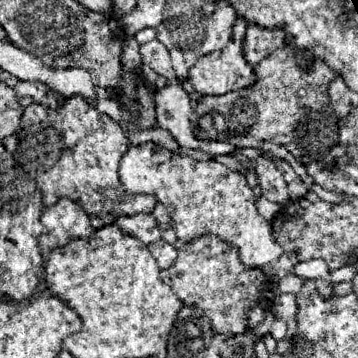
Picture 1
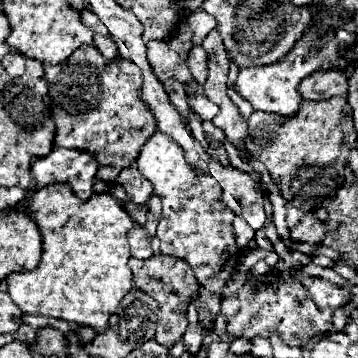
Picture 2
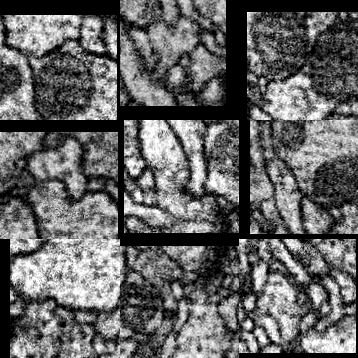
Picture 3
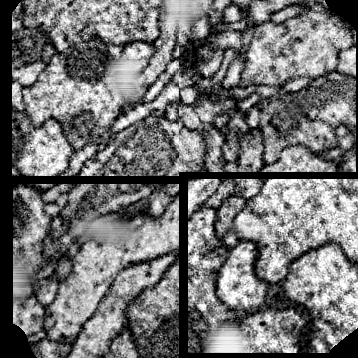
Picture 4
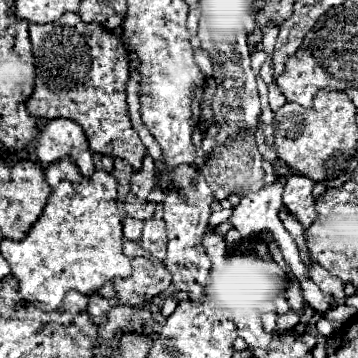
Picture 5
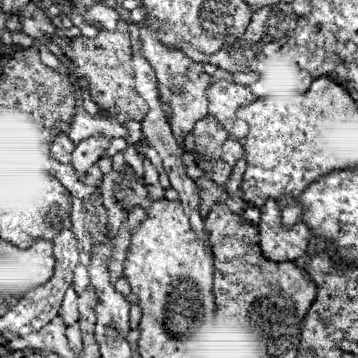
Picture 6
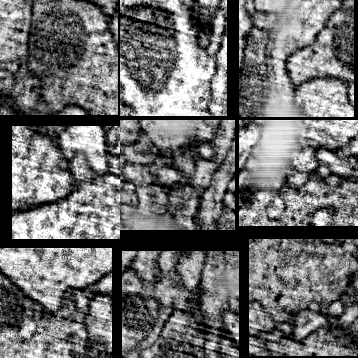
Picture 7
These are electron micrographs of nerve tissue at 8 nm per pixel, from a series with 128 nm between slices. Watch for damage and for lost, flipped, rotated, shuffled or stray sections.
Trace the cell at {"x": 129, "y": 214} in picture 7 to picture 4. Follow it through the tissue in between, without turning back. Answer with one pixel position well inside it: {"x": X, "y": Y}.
{"x": 283, "y": 121}

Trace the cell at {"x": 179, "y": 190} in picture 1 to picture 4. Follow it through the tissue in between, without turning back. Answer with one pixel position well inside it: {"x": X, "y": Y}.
{"x": 95, "y": 264}

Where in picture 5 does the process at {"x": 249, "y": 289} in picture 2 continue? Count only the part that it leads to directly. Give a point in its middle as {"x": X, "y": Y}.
{"x": 286, "y": 323}

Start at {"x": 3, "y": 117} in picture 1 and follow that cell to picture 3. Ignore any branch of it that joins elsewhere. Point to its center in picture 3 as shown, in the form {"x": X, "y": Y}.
{"x": 37, "y": 20}

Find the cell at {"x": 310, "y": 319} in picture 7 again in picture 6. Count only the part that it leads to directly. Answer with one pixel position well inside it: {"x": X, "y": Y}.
{"x": 107, "y": 18}

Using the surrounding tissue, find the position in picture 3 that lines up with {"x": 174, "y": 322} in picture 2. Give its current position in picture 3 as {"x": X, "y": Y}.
{"x": 167, "y": 319}

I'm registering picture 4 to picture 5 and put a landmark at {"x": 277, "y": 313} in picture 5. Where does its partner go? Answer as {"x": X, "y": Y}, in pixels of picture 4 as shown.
{"x": 213, "y": 10}

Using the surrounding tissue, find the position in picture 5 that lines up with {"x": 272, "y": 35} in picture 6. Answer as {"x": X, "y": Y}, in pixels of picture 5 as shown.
{"x": 112, "y": 337}

